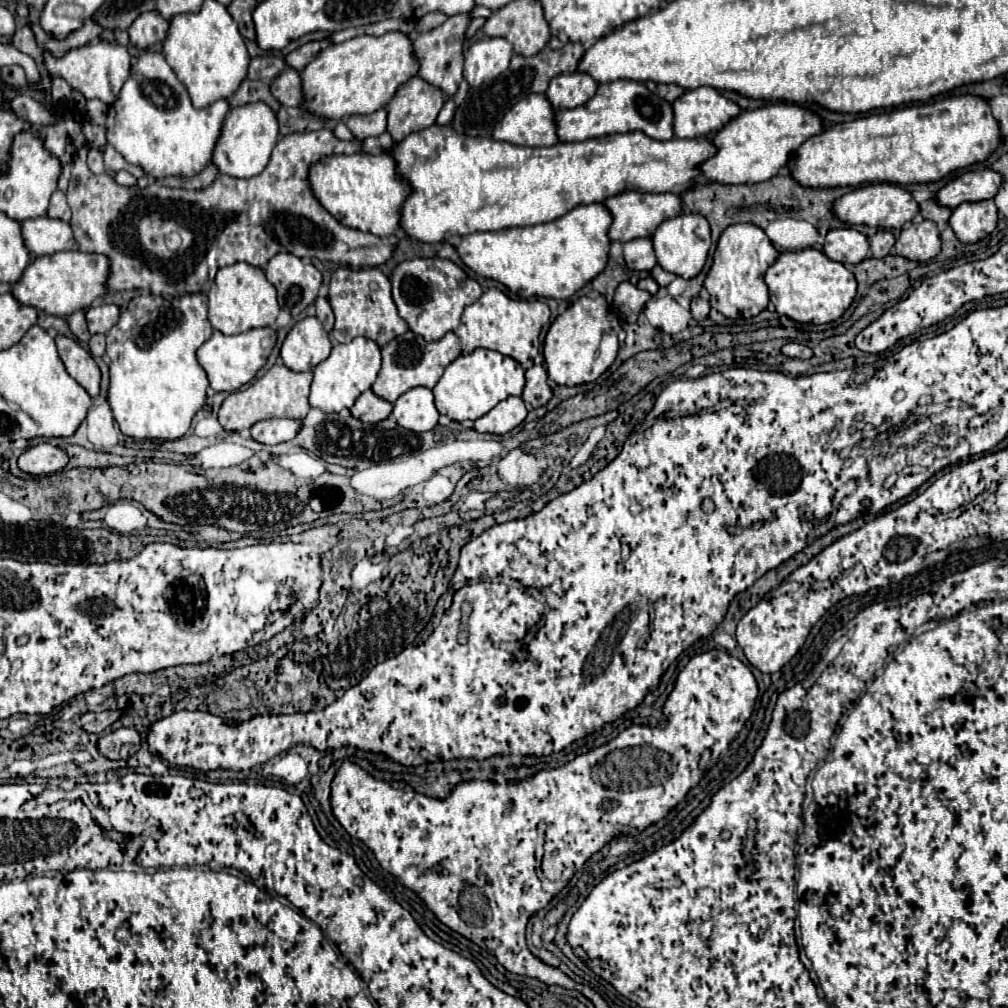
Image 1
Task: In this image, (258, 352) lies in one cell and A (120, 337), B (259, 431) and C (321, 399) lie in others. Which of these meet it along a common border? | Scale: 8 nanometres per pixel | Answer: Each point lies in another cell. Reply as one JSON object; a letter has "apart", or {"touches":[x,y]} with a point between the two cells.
{"A":{"touches":[200,364]},"B":"apart","C":"apart"}

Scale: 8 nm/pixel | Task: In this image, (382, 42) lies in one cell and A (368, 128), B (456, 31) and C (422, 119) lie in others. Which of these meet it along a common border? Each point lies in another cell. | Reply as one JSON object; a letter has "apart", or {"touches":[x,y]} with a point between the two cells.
{"A":{"touches":[365,113]},"B":{"touches":[413,54]},"C":{"touches":[398,88]}}

